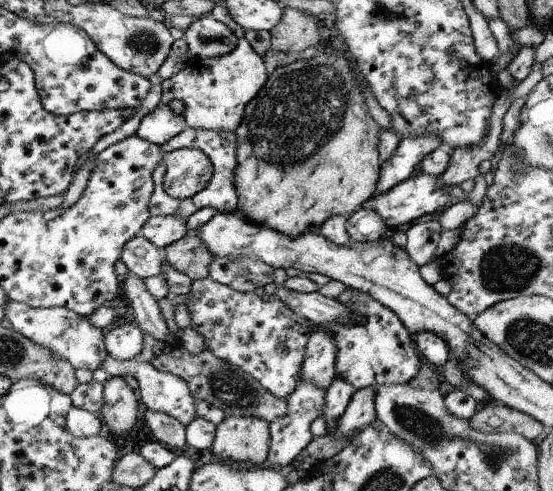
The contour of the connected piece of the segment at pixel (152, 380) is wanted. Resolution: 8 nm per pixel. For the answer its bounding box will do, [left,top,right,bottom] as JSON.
[99,355,196,426]

